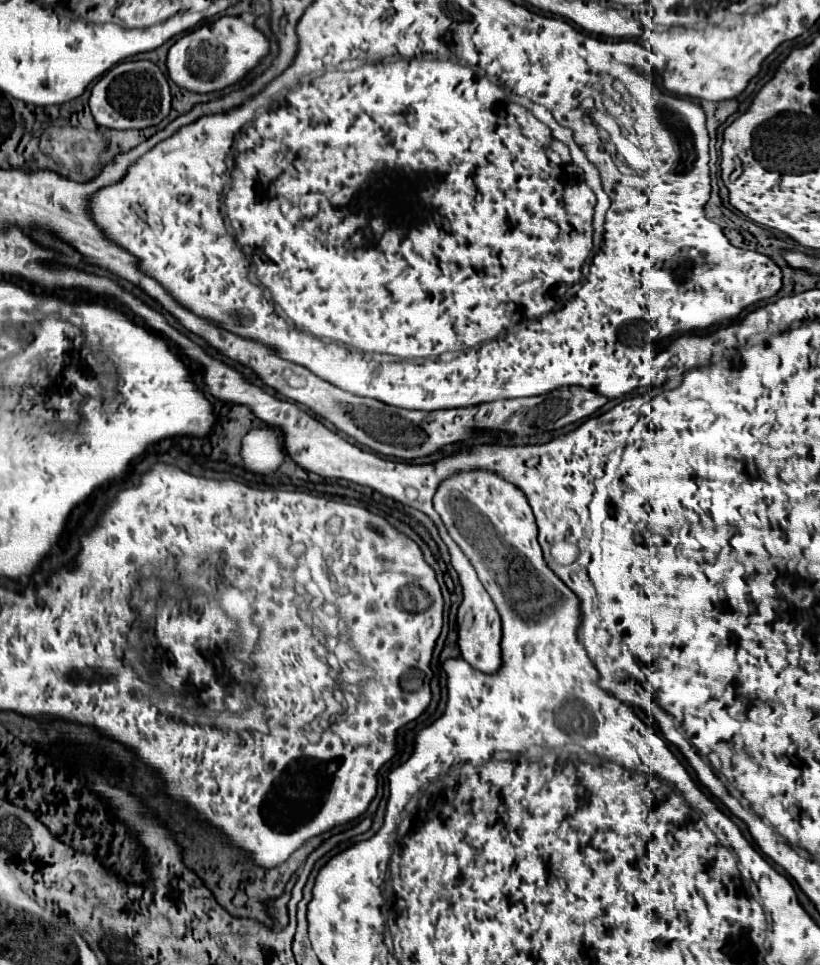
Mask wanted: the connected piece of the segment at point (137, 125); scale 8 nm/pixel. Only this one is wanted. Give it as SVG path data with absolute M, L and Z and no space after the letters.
M147 59L125 61L109 69L91 89L89 107L95 121L111 129L145 129L159 125L171 107L171 91L165 73Z

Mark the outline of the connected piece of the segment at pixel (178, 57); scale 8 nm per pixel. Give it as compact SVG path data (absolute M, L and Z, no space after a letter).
M223 15L211 23L205 23L191 33L183 35L171 49L167 57L169 77L189 91L209 93L233 85L247 71L259 65L261 57L269 51L267 39L253 27L239 23L239 17Z

